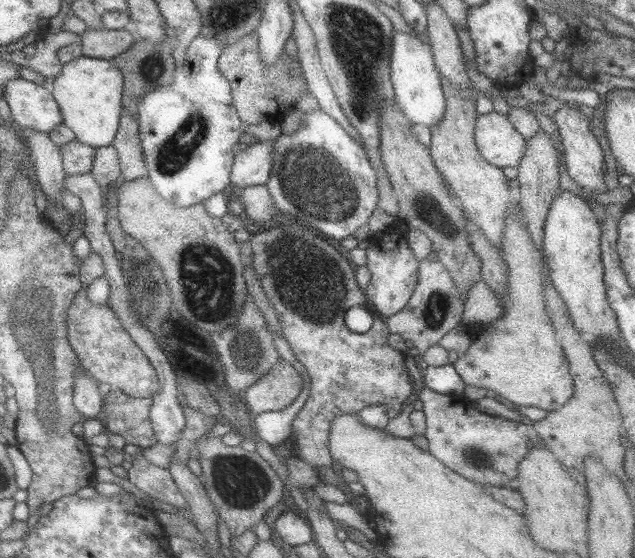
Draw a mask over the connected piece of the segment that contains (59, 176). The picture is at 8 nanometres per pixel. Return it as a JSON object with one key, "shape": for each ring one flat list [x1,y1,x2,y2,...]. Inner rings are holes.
{"shape":[[30,128,18,130,30,147,30,159,34,163,37,181,48,202,60,203,61,189,67,176,62,164,60,147,50,139,48,133,37,132]]}

